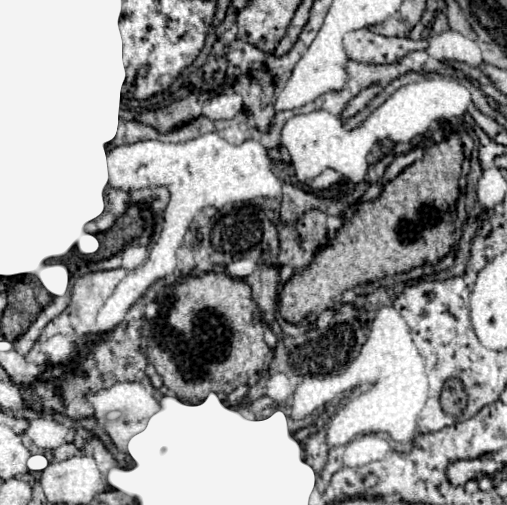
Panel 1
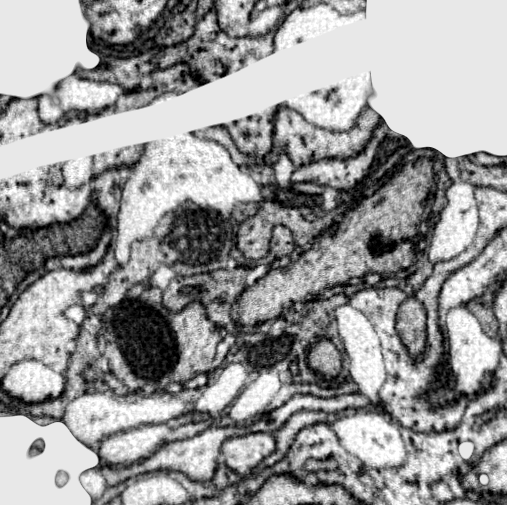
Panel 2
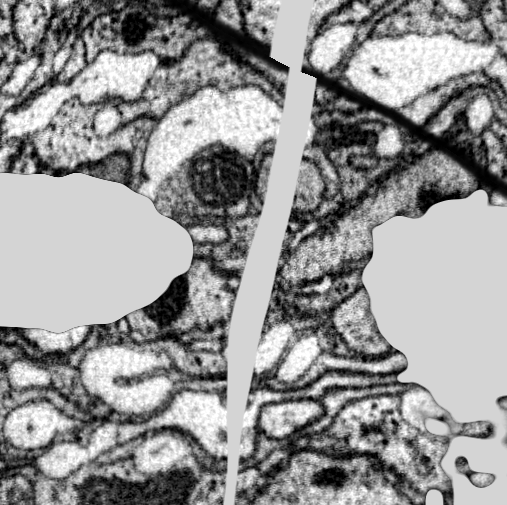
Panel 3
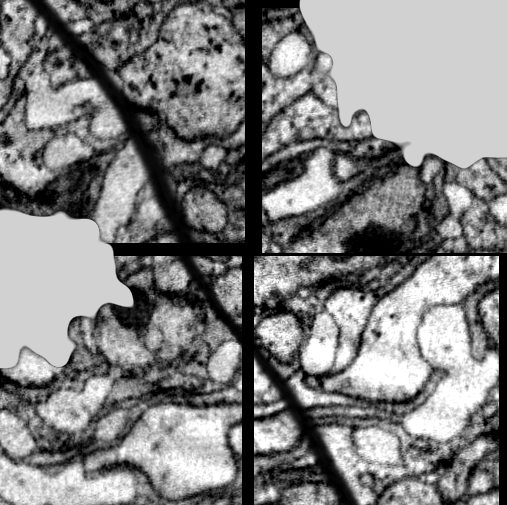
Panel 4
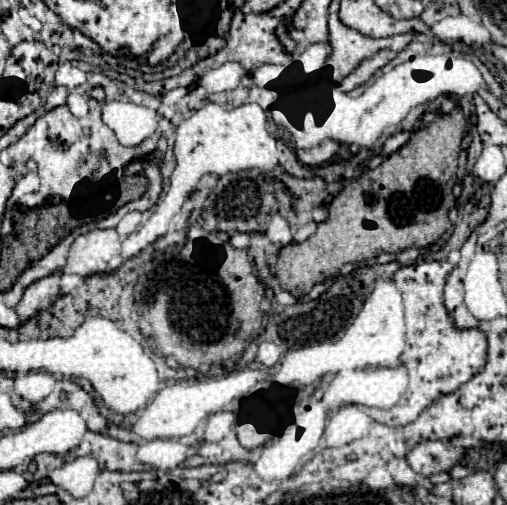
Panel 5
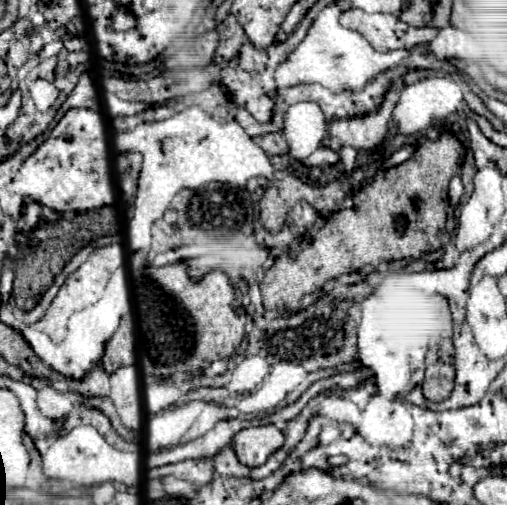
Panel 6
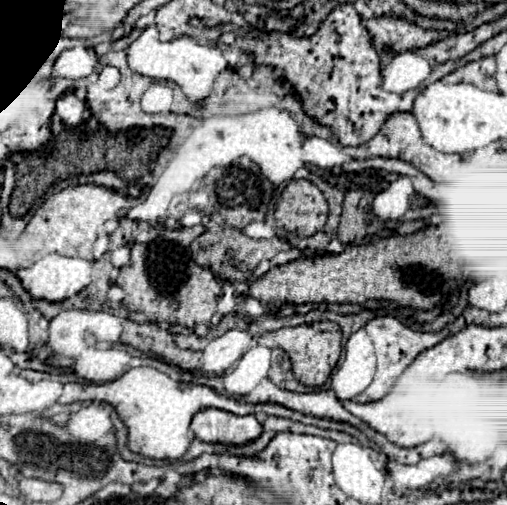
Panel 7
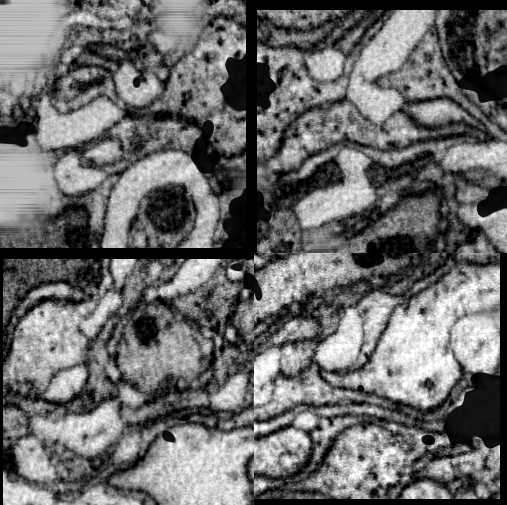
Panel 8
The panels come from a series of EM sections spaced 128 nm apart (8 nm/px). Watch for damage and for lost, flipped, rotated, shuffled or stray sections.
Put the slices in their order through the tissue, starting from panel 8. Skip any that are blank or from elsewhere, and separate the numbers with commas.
8, 4, 7, 3, 2, 6, 1, 5

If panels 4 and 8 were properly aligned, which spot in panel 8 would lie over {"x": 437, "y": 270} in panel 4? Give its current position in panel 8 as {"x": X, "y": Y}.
{"x": 460, "y": 273}

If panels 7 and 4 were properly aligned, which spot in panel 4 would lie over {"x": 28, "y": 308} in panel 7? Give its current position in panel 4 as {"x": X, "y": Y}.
{"x": 22, "y": 397}

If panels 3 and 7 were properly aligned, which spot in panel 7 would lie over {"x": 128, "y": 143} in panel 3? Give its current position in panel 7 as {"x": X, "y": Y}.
{"x": 175, "y": 122}

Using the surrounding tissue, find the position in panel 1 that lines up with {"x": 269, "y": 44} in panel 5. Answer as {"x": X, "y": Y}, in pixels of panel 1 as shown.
{"x": 263, "y": 68}

